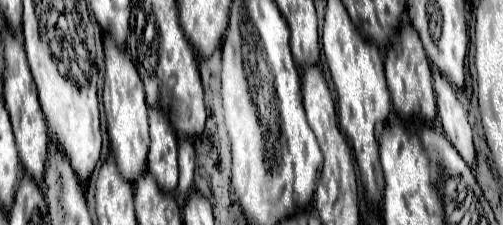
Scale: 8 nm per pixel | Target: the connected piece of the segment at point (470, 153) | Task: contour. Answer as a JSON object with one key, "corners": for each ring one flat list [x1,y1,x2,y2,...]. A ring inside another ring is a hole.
{"corners":[[432,67,432,77,434,77,438,121,442,123,444,135,460,153,460,157,466,161,466,165,472,167,476,163,476,151,472,145,472,129,466,119,466,109,456,99,456,91,452,89,452,85,444,77,440,77,436,67]]}

